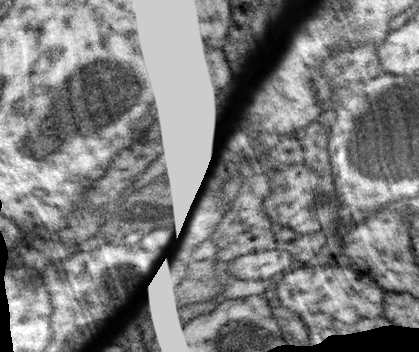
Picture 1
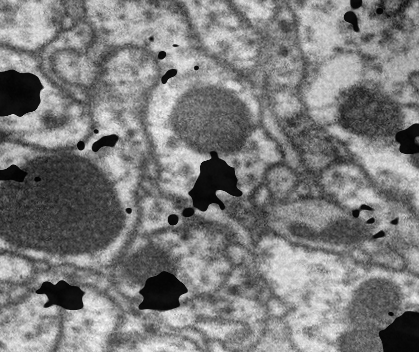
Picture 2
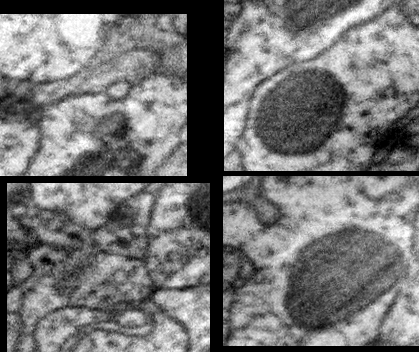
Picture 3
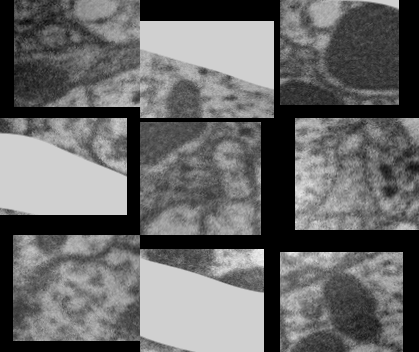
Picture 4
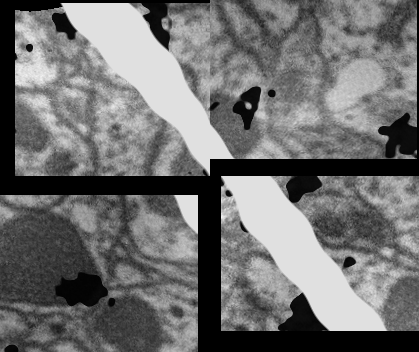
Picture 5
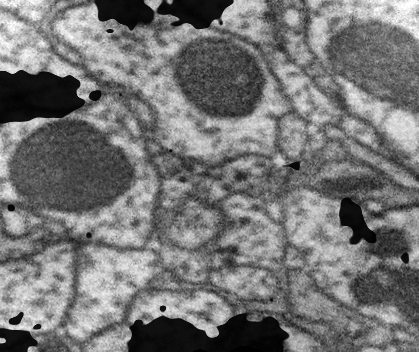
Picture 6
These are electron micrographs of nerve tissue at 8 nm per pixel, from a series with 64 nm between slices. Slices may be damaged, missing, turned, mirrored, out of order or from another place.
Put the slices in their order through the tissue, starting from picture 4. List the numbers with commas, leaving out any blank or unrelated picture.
4, 5, 2, 1, 6, 3

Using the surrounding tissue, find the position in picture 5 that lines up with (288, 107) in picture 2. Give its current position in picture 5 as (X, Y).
(302, 113)

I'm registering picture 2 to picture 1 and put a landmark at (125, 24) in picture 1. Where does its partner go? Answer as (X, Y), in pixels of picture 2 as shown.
(337, 46)

